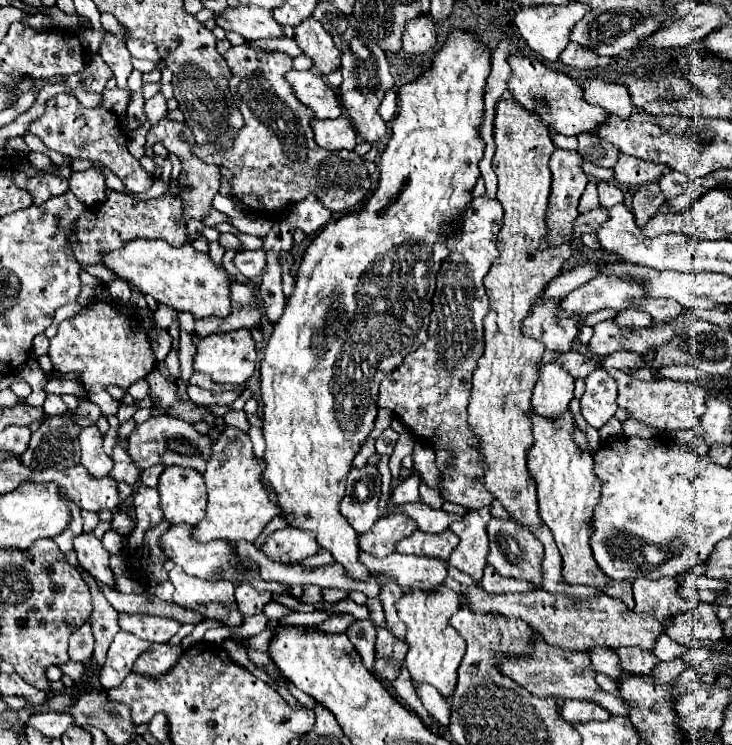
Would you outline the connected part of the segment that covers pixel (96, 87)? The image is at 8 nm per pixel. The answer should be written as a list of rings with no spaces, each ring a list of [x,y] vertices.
[[[94,54],[94,60],[90,60],[82,72],[68,76],[64,80],[64,84],[74,88],[74,90],[80,88],[80,90],[86,90],[86,92],[102,92],[104,84],[112,77],[112,70],[104,64],[104,60],[98,54]]]

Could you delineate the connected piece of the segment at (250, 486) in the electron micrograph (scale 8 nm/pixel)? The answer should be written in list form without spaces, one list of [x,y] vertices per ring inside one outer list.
[[[228,426],[212,446],[212,458],[202,474],[208,490],[206,516],[194,526],[192,538],[196,542],[226,540],[236,544],[238,540],[254,542],[266,524],[280,514],[280,508],[268,500],[264,484],[258,480],[264,472],[264,460],[254,456],[250,436],[234,426]]]

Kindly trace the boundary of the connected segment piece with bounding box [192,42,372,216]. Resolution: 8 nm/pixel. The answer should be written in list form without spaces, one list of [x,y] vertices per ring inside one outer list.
[[[248,42],[230,48],[224,58],[232,70],[230,92],[246,124],[232,148],[222,150],[220,144],[194,144],[192,152],[206,164],[230,168],[234,172],[230,182],[232,196],[264,216],[278,216],[288,204],[300,202],[308,194],[316,194],[316,198],[336,214],[346,214],[358,208],[372,190],[370,176],[362,166],[364,160],[356,152],[328,152],[314,142],[310,126],[314,114],[296,100],[284,78],[286,72],[292,70],[292,58],[278,52],[270,54],[254,50]]]

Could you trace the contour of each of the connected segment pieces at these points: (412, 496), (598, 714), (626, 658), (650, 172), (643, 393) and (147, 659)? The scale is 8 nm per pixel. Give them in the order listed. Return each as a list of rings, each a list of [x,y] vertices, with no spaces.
[[[412,474],[408,480],[404,480],[402,484],[398,484],[394,490],[392,490],[392,502],[396,506],[400,504],[406,504],[406,502],[418,502],[418,486],[420,486],[420,476],[418,474]]]
[[[564,700],[562,716],[564,716],[564,720],[568,724],[578,724],[578,722],[590,722],[590,720],[604,722],[610,714],[604,708],[588,702],[588,700],[584,700],[584,702],[580,702],[580,700]]]
[[[638,646],[620,648],[614,652],[620,658],[620,668],[628,674],[648,674],[658,664],[658,658],[654,658],[648,650],[640,650]]]
[[[626,154],[618,156],[614,170],[614,180],[620,184],[628,184],[628,186],[642,186],[648,182],[658,180],[666,170],[664,164],[652,164],[652,162],[644,162],[640,158],[632,158]]]
[[[618,382],[618,408],[628,410],[632,420],[658,430],[690,430],[700,428],[700,418],[704,416],[704,402],[708,390],[702,382]]]
[[[152,644],[146,652],[138,656],[132,670],[136,674],[148,674],[148,676],[160,676],[164,670],[170,670],[180,660],[182,648],[180,646],[168,646],[168,644]]]

